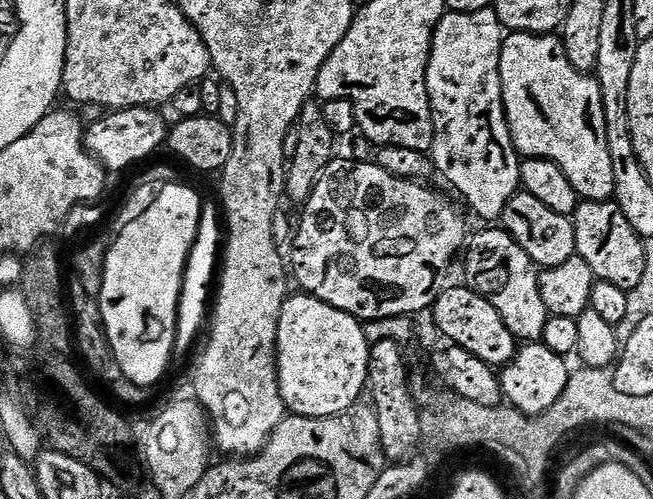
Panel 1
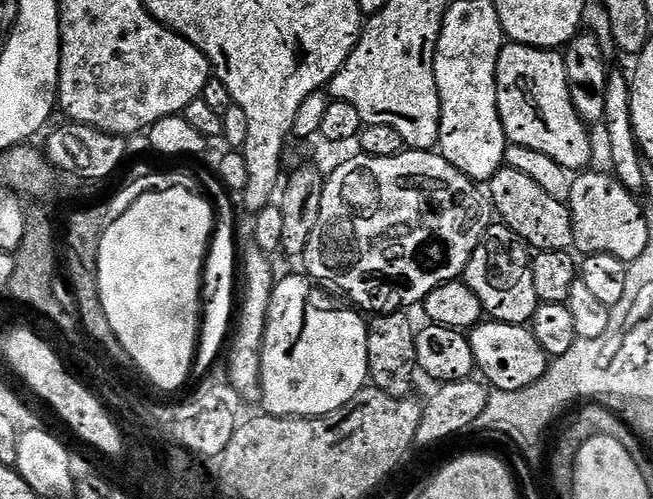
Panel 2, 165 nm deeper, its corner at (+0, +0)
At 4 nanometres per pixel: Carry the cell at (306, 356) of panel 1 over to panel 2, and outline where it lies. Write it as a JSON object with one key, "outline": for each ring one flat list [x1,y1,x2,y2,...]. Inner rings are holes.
{"outline":[[293,274,292,276,273,283,270,306,266,314,266,330,262,338,262,350,260,351,260,390,259,399,264,399,263,411,270,416,299,416,307,418,310,416,325,416,350,402,369,383,368,379,368,355,366,354,366,338,368,337,368,325,365,317,359,311,347,312,344,308,319,308,312,301,313,281,304,274]]}

